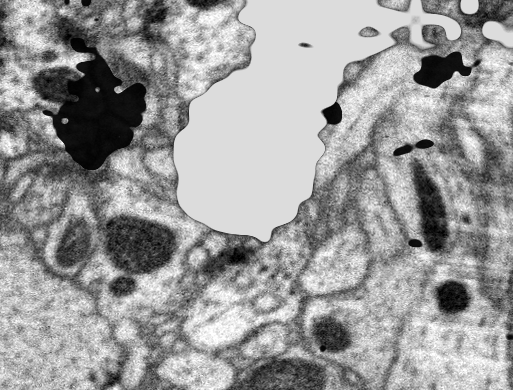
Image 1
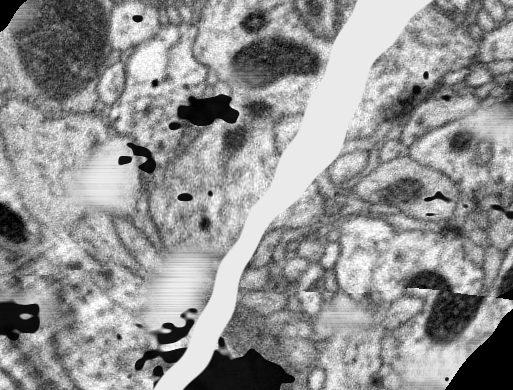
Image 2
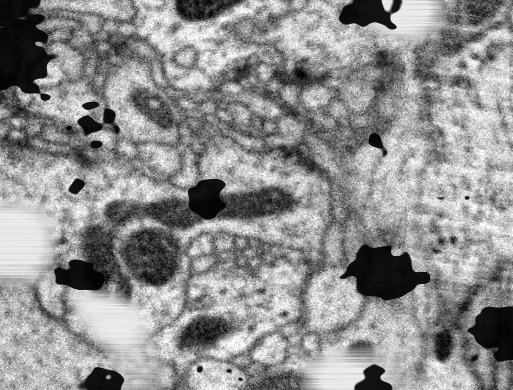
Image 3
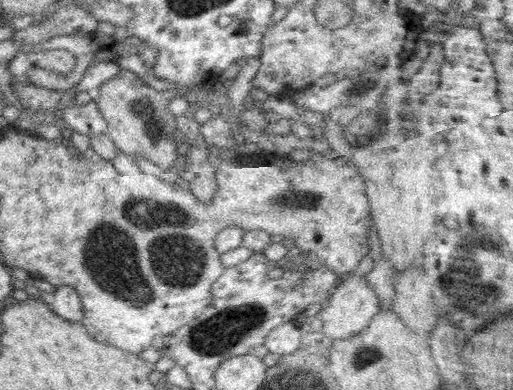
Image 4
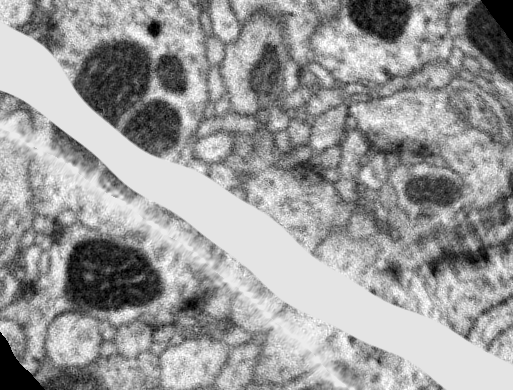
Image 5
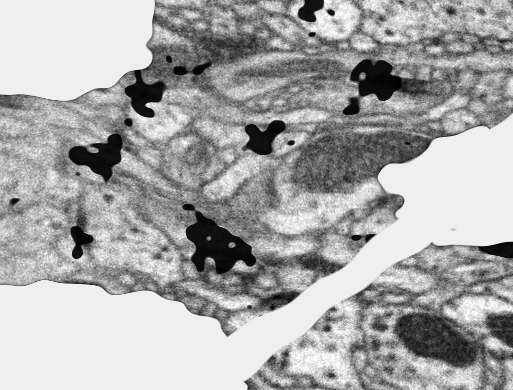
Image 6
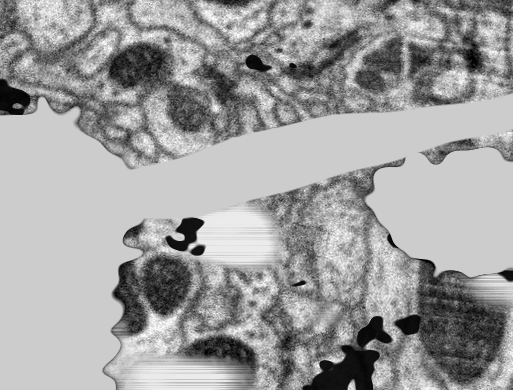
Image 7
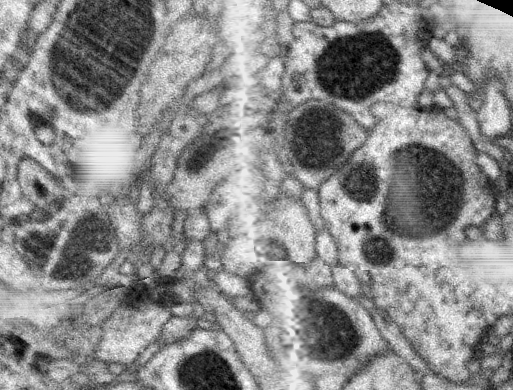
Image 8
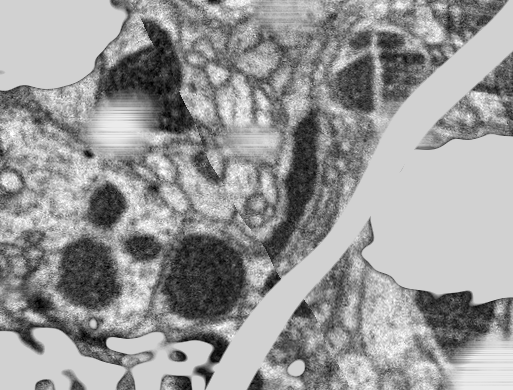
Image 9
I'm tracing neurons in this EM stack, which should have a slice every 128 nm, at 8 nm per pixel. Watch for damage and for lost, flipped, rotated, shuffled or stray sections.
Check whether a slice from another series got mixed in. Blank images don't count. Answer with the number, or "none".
6

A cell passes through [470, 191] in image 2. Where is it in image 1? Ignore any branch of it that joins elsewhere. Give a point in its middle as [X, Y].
[40, 68]

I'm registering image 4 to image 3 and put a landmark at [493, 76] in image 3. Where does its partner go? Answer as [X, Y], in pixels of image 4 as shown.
[475, 81]

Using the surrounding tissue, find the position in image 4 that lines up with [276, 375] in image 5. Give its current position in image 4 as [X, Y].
[410, 280]

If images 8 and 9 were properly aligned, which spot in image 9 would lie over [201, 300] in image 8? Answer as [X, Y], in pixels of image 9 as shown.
[243, 50]

